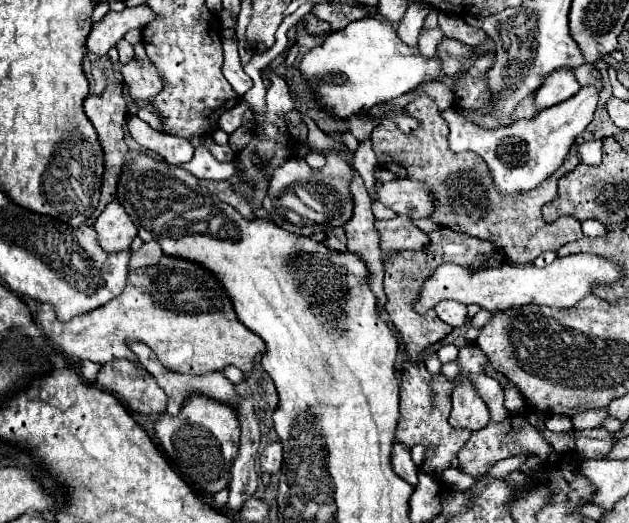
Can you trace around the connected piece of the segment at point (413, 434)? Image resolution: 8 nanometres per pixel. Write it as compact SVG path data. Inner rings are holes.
M407 363L401 371L401 405L399 405L399 425L397 425L397 439L405 443L407 447L413 447L417 443L427 447L427 455L423 461L423 467L435 481L439 481L441 471L445 471L451 461L457 457L459 449L467 443L471 431L469 429L453 429L447 423L449 409L451 409L451 391L455 387L455 381L447 381L443 375L433 379L423 363ZM435 395L435 399L431 397Z

